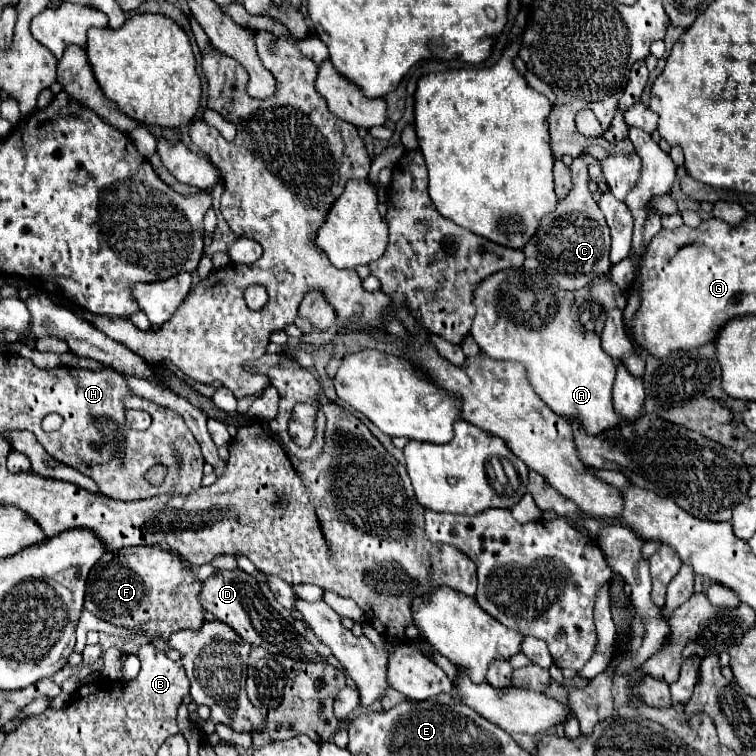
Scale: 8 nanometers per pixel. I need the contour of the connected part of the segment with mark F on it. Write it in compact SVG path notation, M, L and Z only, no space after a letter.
M158 544L154 546L128 546L128 548L120 548L114 552L106 552L98 564L94 564L94 568L88 574L88 582L86 582L86 598L84 598L84 608L90 610L94 616L98 616L100 620L106 620L114 626L120 628L136 628L142 626L144 636L148 640L152 640L154 636L162 636L164 640L168 640L168 636L172 632L190 628L190 630L200 630L200 626L204 624L204 606L198 600L202 582L196 580L196 572L194 568L188 568L184 564L184 560L168 550L162 550Z

